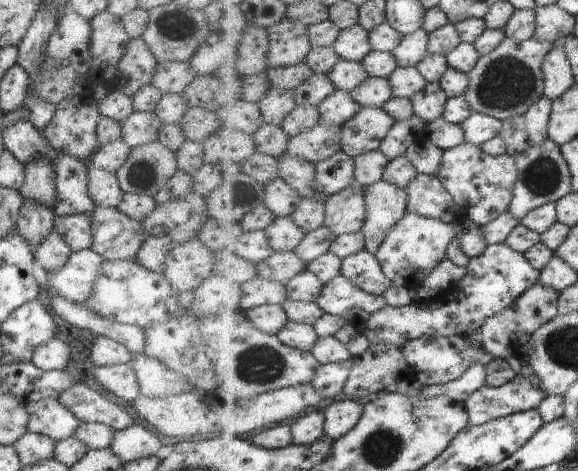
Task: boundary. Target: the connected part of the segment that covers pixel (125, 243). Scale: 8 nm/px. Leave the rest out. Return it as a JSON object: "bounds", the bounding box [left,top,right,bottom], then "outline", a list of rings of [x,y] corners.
{"bounds":[92,206,144,263],"outline":[[[95,206],[92,217],[92,250],[104,261],[132,260],[137,263],[137,253],[144,239],[143,225],[130,219],[118,208],[101,208]]]}

